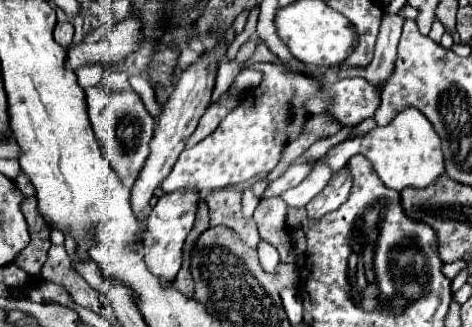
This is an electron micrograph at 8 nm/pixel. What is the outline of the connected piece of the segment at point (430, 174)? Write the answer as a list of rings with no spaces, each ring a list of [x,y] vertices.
[[[404,108],[402,112],[398,112],[398,116],[394,116],[394,120],[388,126],[376,126],[374,130],[362,136],[338,142],[318,162],[324,162],[332,172],[338,172],[352,158],[352,154],[366,156],[378,172],[380,180],[398,192],[406,186],[424,188],[444,172],[440,136],[436,134],[428,118],[422,112],[418,112],[418,108]]]

